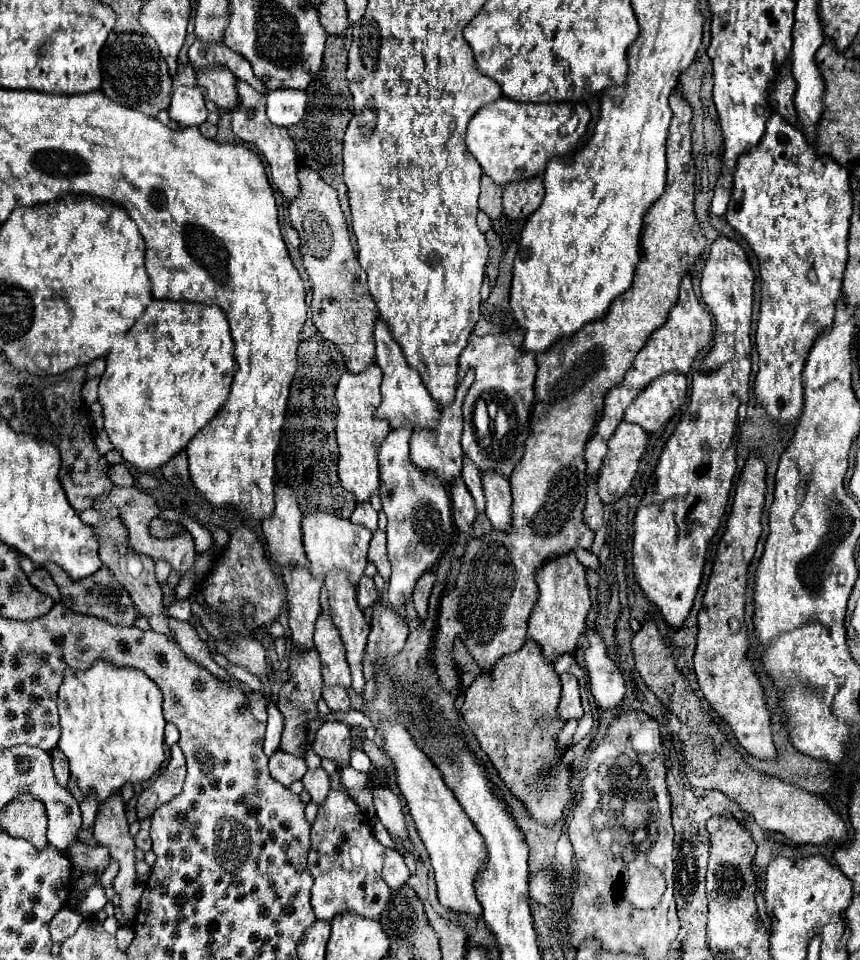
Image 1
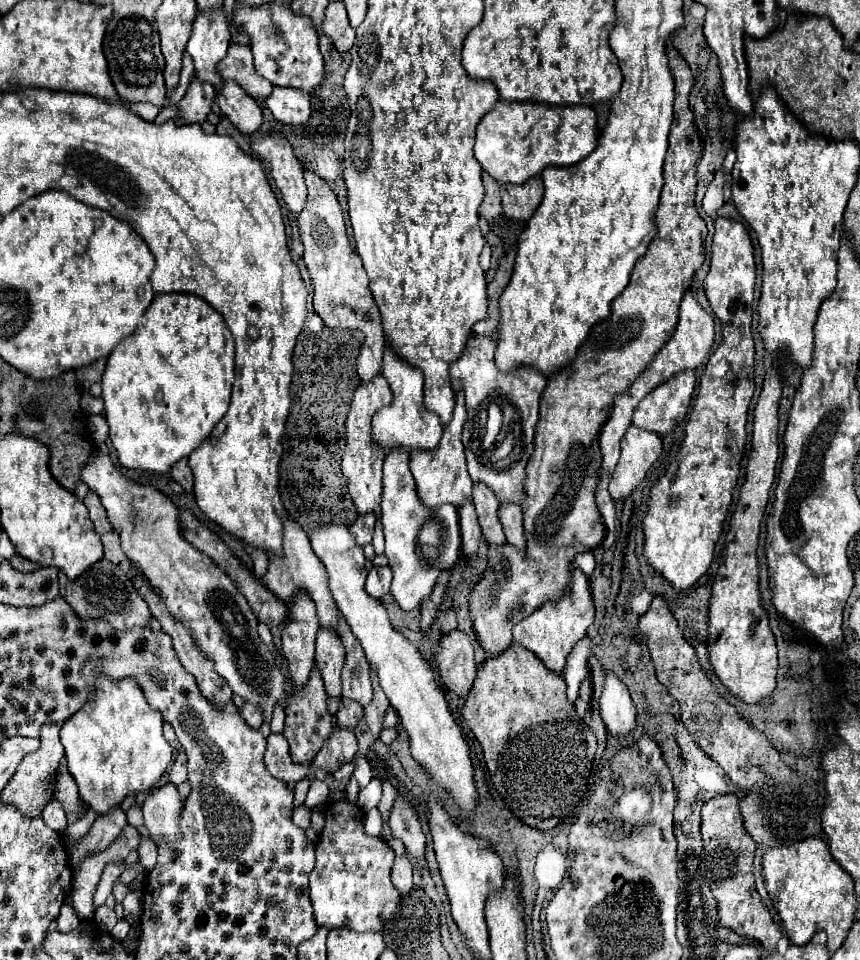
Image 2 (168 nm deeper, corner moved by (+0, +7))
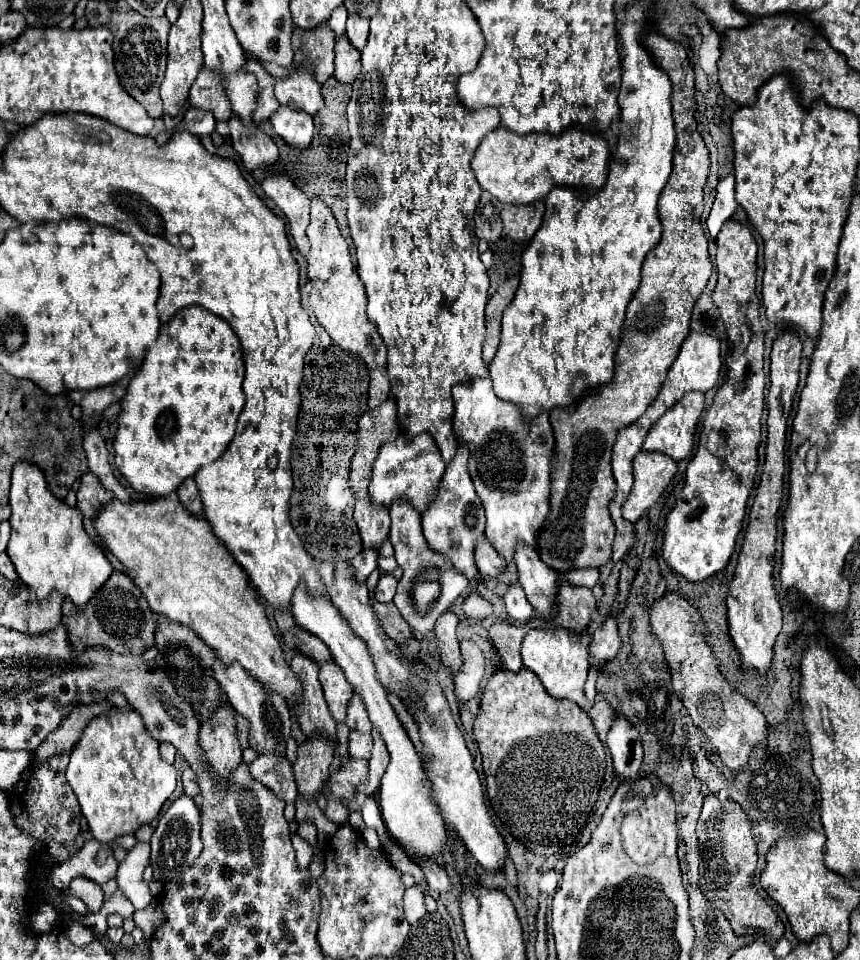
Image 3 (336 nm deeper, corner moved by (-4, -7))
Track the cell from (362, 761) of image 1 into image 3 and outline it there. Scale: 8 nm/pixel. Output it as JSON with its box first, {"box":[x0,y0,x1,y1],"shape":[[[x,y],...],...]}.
{"box":[362,796,390,844],"shape":[[[374,796],[366,798],[366,802],[364,802],[364,806],[362,806],[362,818],[364,818],[364,822],[366,822],[366,826],[368,826],[368,828],[374,828],[374,830],[378,832],[380,842],[382,842],[382,844],[386,844],[390,836],[388,836],[388,830],[386,830],[384,822],[382,822],[380,808],[378,808],[378,804],[376,804]]]}

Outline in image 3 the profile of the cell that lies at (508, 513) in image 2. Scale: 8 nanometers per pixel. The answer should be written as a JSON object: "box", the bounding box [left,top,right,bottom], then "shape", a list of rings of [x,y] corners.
{"box":[516,544,558,616],"shape":[[[518,544],[516,546],[516,566],[520,576],[520,586],[542,616],[554,616],[556,612],[556,594],[558,594],[558,574],[552,572],[536,554],[534,548]]]}

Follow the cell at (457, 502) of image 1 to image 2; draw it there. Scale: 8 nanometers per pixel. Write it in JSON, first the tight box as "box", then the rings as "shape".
{"box":[458,500,480,556],"shape":[[[468,500],[468,504],[462,504],[458,508],[460,518],[460,536],[462,536],[462,550],[466,556],[474,556],[478,550],[480,540],[480,524],[474,510],[474,504]]]}

